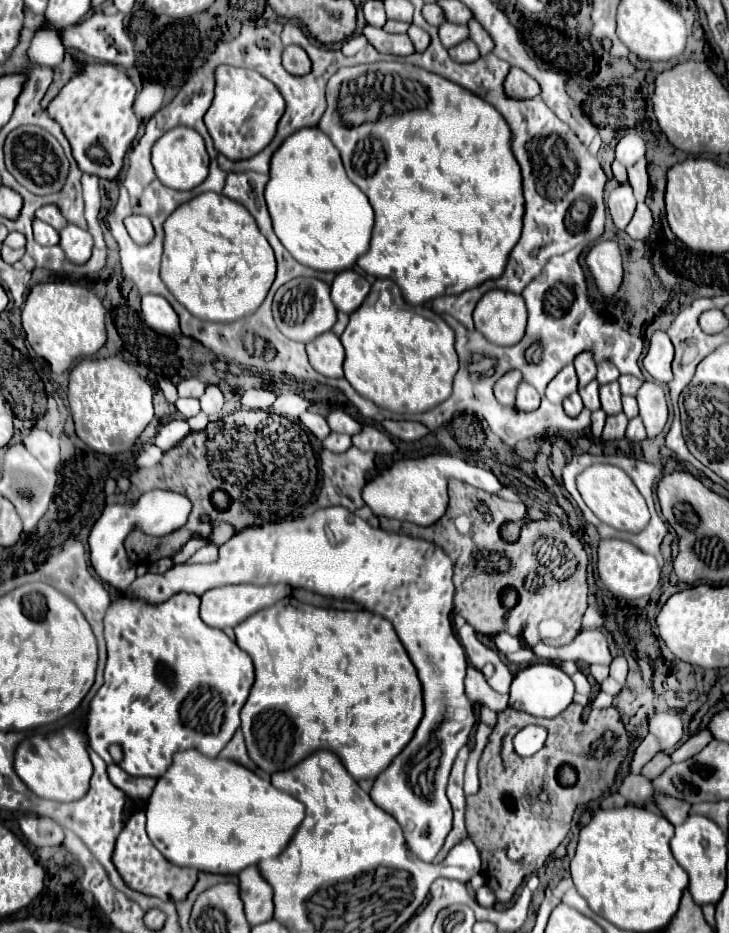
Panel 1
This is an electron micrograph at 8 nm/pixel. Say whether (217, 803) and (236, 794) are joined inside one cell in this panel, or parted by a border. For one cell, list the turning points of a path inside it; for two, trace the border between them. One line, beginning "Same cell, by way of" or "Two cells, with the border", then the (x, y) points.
Same cell, by way of (226, 798)

